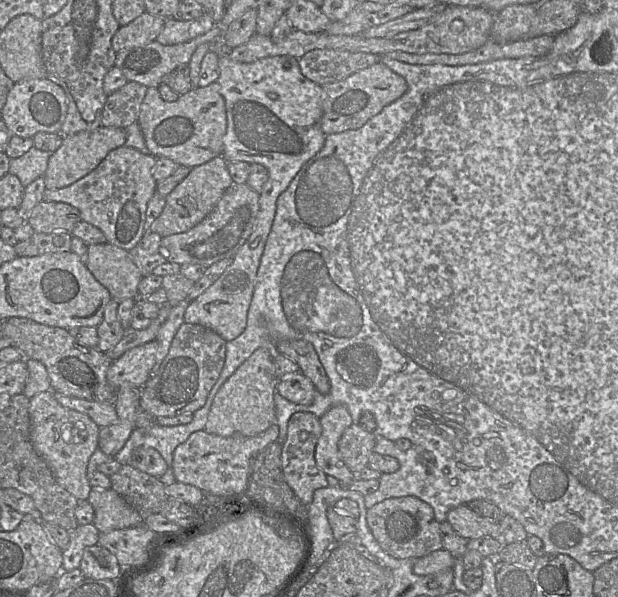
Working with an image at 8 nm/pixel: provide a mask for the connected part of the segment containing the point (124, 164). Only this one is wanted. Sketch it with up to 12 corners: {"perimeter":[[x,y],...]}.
{"perimeter":[[123,145],[73,184],[46,188],[106,242],[144,235],[157,158]]}

